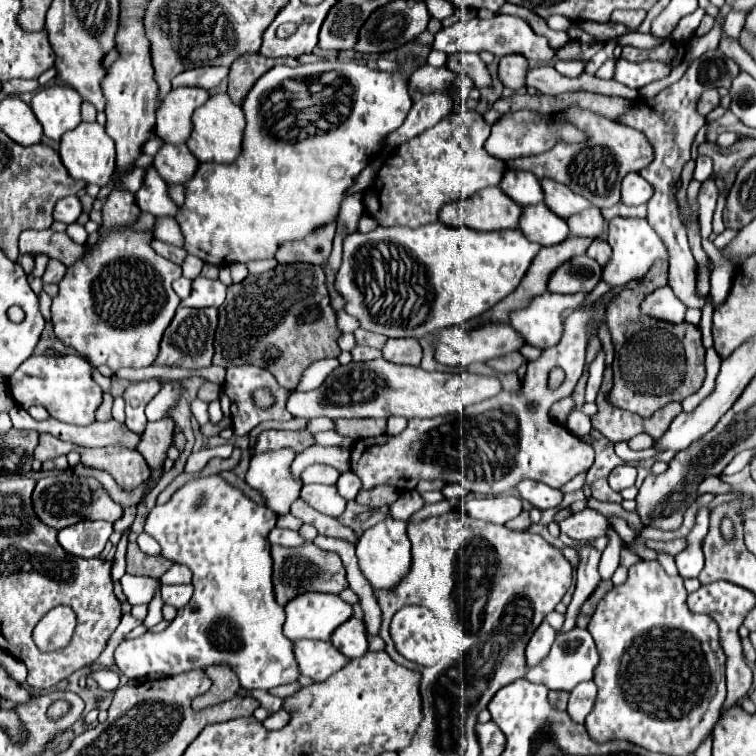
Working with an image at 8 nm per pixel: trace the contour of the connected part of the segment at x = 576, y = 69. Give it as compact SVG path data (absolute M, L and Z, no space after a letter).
M557 61L555 69L563 75L563 77L577 77L583 73L585 69L585 61Z

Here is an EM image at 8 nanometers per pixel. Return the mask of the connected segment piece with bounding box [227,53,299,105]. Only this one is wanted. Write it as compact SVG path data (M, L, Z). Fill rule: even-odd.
M253 53L253 55L241 55L241 59L233 61L231 69L229 69L229 97L233 99L233 103L243 103L245 95L249 93L249 89L253 87L253 83L267 73L271 67L275 67L277 63L283 65L299 65L297 59L293 57L283 57L283 59L265 59L261 53Z

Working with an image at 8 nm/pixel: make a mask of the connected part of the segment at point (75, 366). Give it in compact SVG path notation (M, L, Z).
M35 355L21 363L21 367L9 377L11 395L23 409L41 405L57 421L71 425L91 425L103 397L101 387L91 377L91 369L93 367L79 355L63 355L57 359Z

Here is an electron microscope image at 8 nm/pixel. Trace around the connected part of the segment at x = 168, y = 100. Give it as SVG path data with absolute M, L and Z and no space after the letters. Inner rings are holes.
M201 87L171 89L157 109L155 135L169 143L185 143L191 131L191 115L209 99L209 91Z

